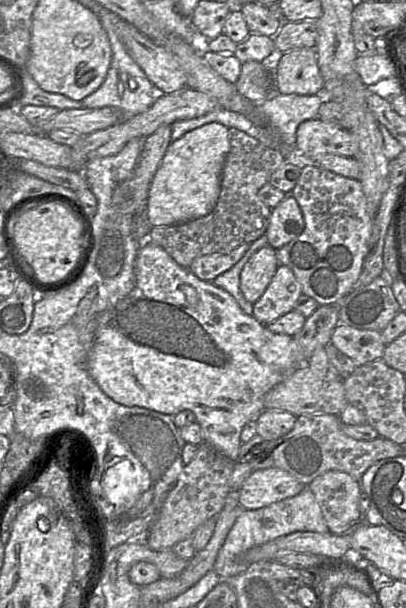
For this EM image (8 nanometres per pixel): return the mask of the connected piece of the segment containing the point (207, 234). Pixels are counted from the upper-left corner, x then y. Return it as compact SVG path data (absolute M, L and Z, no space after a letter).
M234 127L228 128L228 132L230 151L223 166L220 194L214 209L201 218L177 225L155 226L149 232L148 241L162 247L176 263L185 268L189 268L197 257L211 254L224 255L241 244L251 244L265 235L269 225L272 209L259 198L259 190L266 183L269 183L272 173L287 161L285 150L272 149Z

